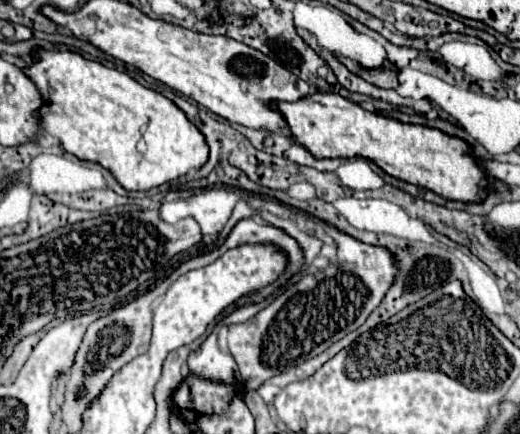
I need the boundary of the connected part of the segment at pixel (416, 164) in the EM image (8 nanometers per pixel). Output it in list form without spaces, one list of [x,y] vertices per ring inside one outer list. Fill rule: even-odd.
[[[313,93],[293,103],[271,103],[271,109],[283,115],[293,141],[309,149],[315,159],[363,157],[373,161],[387,175],[431,189],[445,199],[481,201],[485,197],[485,187],[481,187],[481,181],[487,175],[477,165],[469,145],[461,139],[441,133],[439,129],[405,125],[395,119],[365,111],[357,103],[343,99],[337,93]]]

